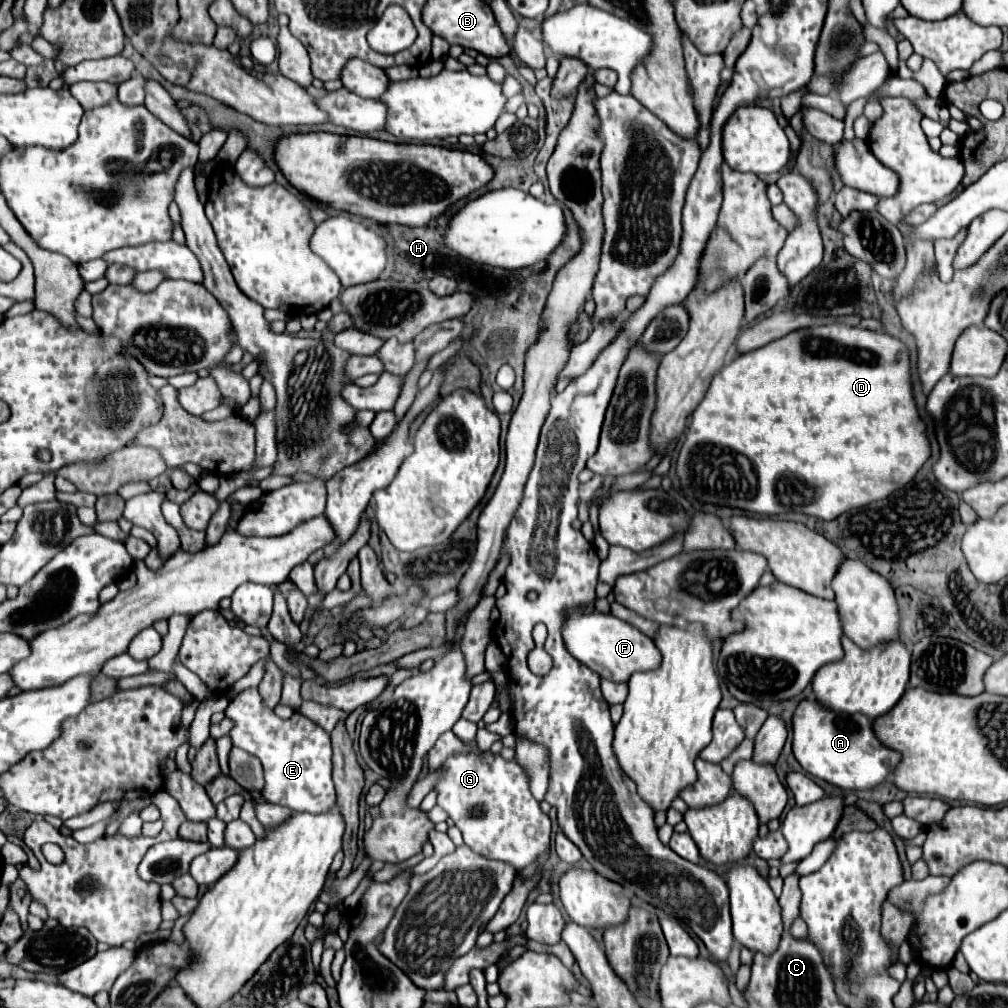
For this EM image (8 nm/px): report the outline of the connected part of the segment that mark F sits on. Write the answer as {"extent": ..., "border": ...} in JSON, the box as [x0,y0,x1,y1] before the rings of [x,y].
{"extent":[564,612,662,682],"border":[[[592,612],[592,614],[570,616],[564,626],[564,640],[566,648],[574,658],[578,658],[582,664],[594,670],[600,678],[612,682],[628,682],[628,678],[634,672],[656,670],[662,662],[660,650],[646,634],[626,624],[624,620],[618,620],[612,614]]]}

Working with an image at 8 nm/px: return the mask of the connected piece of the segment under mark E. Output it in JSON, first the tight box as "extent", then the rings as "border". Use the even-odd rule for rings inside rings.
{"extent":[226,688,336,814],"border":[[[256,688],[240,692],[236,700],[230,702],[230,706],[226,708],[226,716],[234,720],[234,728],[230,732],[234,746],[260,758],[264,766],[266,784],[262,796],[268,802],[310,814],[334,810],[336,792],[332,784],[330,734],[326,734],[316,722],[296,712],[288,720],[278,718],[274,710],[262,704],[262,698]]]}

